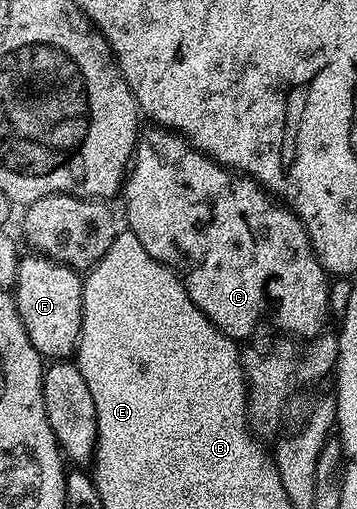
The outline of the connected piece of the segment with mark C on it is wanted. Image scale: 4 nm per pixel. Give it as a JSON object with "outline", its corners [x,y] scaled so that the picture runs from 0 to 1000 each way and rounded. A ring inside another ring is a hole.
{"outline":[[[420,246],[389,263],[387,269],[387,287],[375,291],[375,308],[370,314],[370,326],[361,330],[350,361],[336,377],[336,391],[345,391],[353,397],[353,438],[350,444],[359,448],[367,458],[381,464],[381,468],[392,473],[392,481],[403,481],[403,489],[415,489],[415,497],[434,509],[437,513],[448,513],[462,521],[462,525],[493,528],[496,538],[504,542],[513,560],[521,564],[521,574],[527,576],[527,583],[538,583],[538,591],[555,601],[560,607],[560,615],[571,615],[571,623],[583,623],[583,631],[594,631],[594,639],[605,639],[605,646],[616,646],[636,662],[653,666],[658,670],[681,670],[678,666],[689,666],[700,656],[709,654],[711,648],[720,646],[723,640],[731,639],[734,633],[748,627],[751,633],[759,635],[762,640],[770,642],[773,648],[790,650],[779,654],[798,654],[812,662],[832,662],[846,670],[866,670],[880,664],[882,658],[894,656],[905,648],[902,633],[910,631],[913,623],[919,625],[919,605],[922,605],[922,576],[927,550],[919,546],[919,534],[902,527],[896,521],[896,513],[880,501],[880,491],[874,489],[874,481],[868,479],[868,468],[863,466],[863,458],[852,450],[852,442],[838,430],[832,430],[824,422],[824,417],[812,413],[810,407],[801,405],[798,399],[768,389],[765,383],[756,381],[754,375],[737,371],[714,352],[695,352],[686,344],[669,344],[644,334],[639,328],[622,328],[613,324],[602,312],[585,312],[580,305],[571,301],[560,301],[549,295],[549,291],[532,287],[529,281],[521,279],[518,273],[510,271],[507,265],[471,257],[459,250],[445,250],[440,246]]]}

